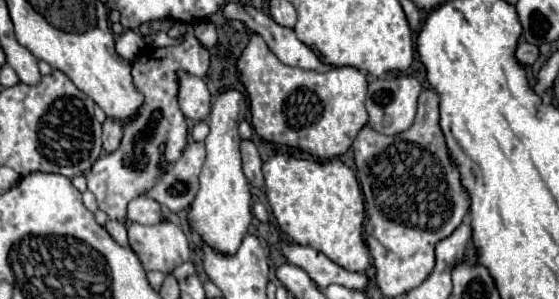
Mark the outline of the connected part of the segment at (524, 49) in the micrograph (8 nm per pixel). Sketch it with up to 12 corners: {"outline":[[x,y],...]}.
{"outline":[[527,41],[517,47],[517,59],[533,65],[539,57],[539,47]]}

